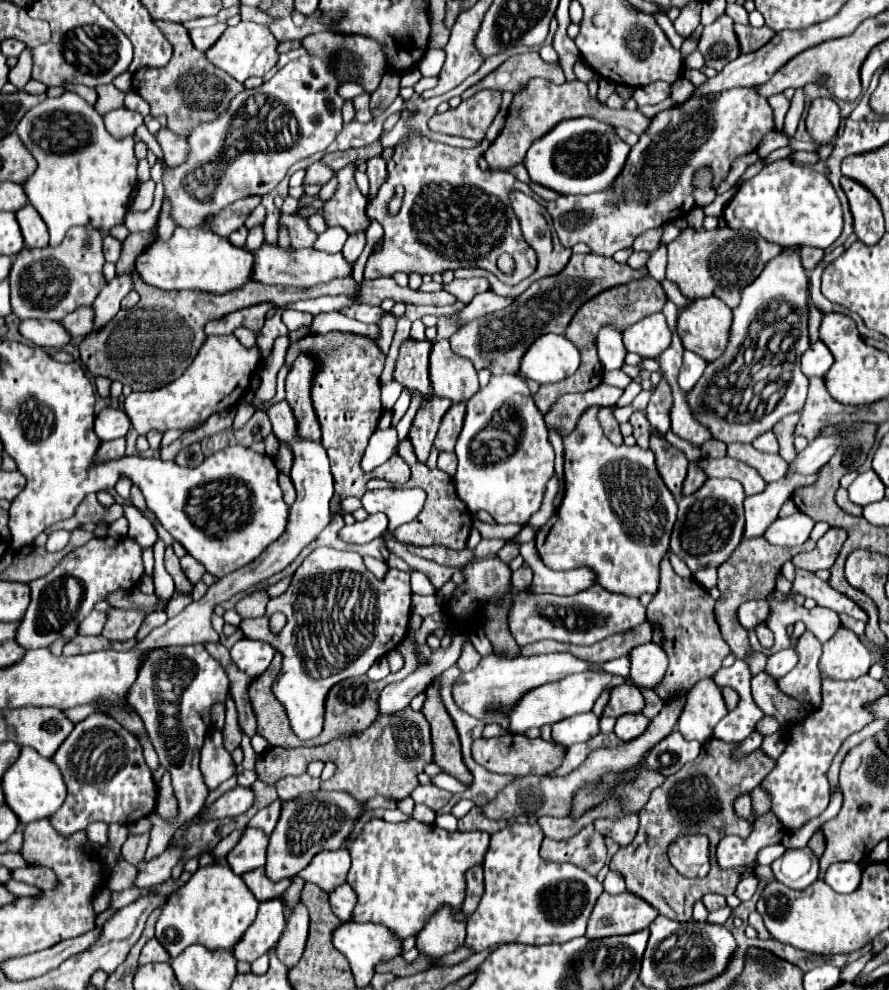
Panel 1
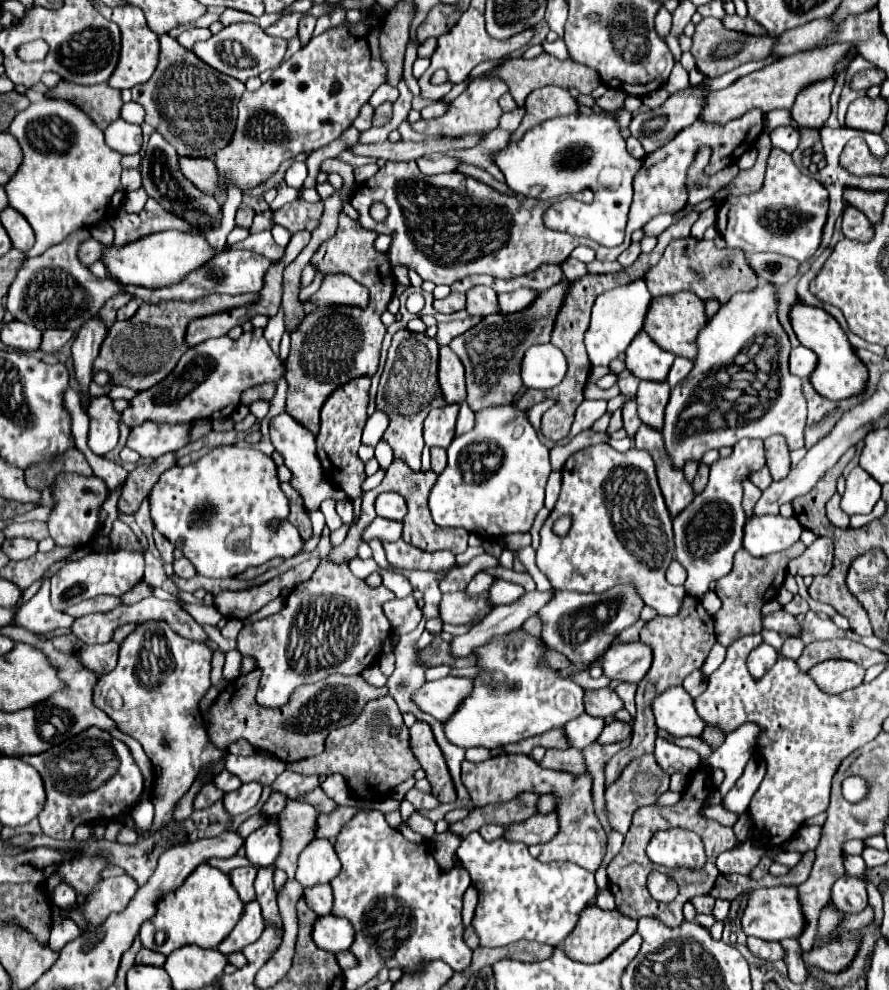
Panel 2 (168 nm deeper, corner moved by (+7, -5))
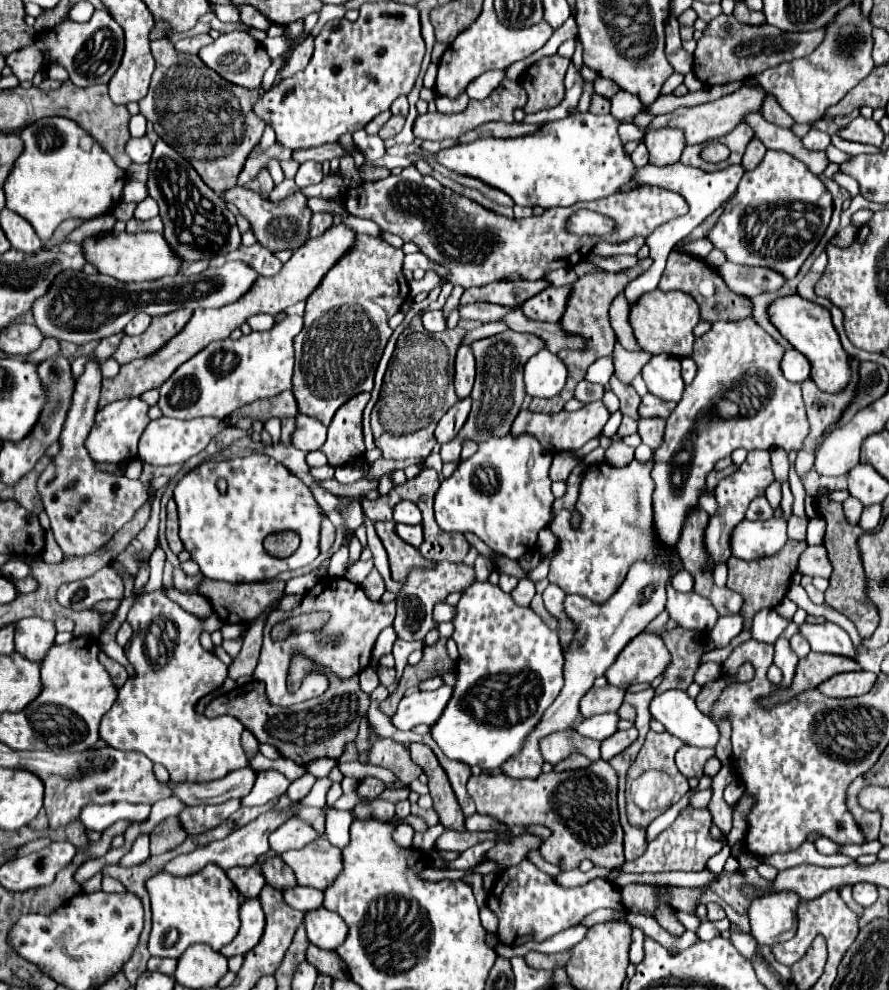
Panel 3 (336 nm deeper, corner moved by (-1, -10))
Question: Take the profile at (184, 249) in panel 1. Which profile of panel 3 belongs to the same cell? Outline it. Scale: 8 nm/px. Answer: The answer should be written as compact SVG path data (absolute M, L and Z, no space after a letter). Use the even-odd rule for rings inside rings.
M105 233L83 241L87 261L97 267L99 273L119 279L123 283L153 281L167 275L177 275L183 267L183 259L173 251L163 233Z

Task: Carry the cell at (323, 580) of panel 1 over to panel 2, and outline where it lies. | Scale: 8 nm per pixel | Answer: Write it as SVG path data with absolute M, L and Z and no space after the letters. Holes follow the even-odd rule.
M323 558L315 574L289 594L285 608L239 632L237 650L255 658L257 668L263 672L257 702L269 708L287 704L291 692L309 682L309 674L361 674L381 654L383 640L391 636L383 604L393 598L395 594L389 588L371 588L355 578L347 564L333 564ZM309 660L313 660L313 670Z

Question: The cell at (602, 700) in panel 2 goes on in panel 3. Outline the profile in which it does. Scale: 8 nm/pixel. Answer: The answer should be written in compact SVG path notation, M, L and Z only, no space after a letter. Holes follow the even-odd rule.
M613 685L593 687L581 699L581 715L591 717L591 715L601 715L601 713L617 713L623 703L623 695L625 691Z

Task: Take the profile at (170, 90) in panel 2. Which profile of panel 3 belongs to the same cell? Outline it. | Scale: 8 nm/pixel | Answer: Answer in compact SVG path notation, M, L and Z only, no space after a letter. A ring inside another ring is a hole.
M167 37L153 41L151 51L153 51L153 57L157 61L157 67L155 67L155 73L151 79L149 93L145 95L145 99L139 101L141 115L147 121L151 121L155 133L165 143L169 143L169 147L179 151L195 167L195 171L201 175L201 179L215 193L221 195L223 191L237 185L237 177L239 177L247 157L251 155L255 145L259 145L259 141L261 141L265 125L251 111L251 105L259 97L259 91L245 89L245 87L239 87L235 83L227 83L219 73L209 69L197 55L179 53Z

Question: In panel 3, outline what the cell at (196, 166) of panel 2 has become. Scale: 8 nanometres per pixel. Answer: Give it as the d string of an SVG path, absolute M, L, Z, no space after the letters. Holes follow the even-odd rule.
M231 187L231 191L223 193L223 199L227 203L237 205L237 209L251 221L253 233L257 241L267 247L269 251L281 251L281 249L297 249L307 241L307 231L309 231L309 219L311 219L311 209L307 205L307 197L297 191L295 195L287 197L281 203L271 203L261 199L255 191L245 189L245 187Z

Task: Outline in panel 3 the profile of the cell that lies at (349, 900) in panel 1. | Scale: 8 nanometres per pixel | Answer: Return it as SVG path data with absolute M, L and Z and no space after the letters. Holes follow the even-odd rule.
M297 885L291 891L285 891L283 895L285 895L285 901L291 907L295 907L295 909L299 909L303 913L305 911L315 911L315 909L323 907L323 891L313 889L313 887Z

